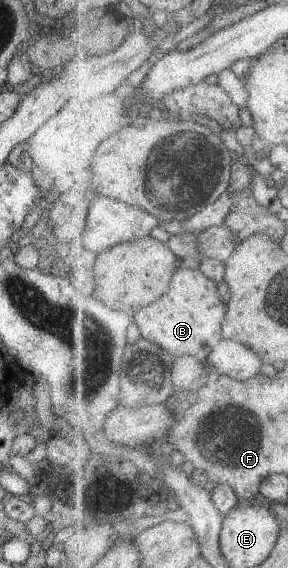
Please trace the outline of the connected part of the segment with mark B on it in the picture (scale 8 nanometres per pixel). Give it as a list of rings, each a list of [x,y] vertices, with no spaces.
[[[181,269],[174,278],[172,290],[145,309],[147,311],[135,312],[143,338],[158,343],[177,358],[191,353],[207,363],[217,345],[224,340],[229,305],[223,299],[219,283],[207,277],[202,269]]]

